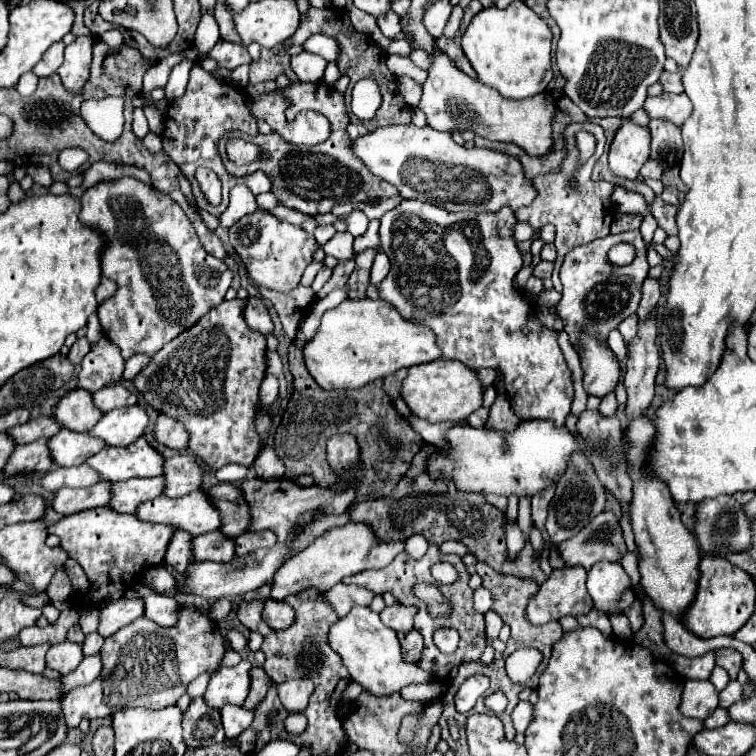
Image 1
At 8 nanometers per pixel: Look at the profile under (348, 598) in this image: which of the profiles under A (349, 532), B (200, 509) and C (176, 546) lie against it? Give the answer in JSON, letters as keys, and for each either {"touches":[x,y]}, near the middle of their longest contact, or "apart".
{"A":{"touches":[332,586]},"B":"apart","C":"apart"}

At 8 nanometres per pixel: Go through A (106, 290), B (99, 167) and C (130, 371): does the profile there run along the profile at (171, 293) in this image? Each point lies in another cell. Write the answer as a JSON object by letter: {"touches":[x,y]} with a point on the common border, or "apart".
{"A":{"touches":[116,290]},"B":{"touches":[103,180]},"C":{"touches":[137,354]}}

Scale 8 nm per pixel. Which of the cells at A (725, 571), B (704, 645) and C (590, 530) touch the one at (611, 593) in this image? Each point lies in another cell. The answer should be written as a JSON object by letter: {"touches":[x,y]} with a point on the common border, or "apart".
{"A":"apart","B":"apart","C":{"touches":[603,559]}}

